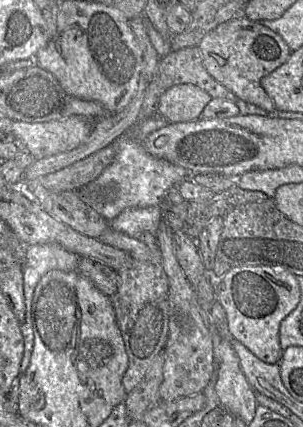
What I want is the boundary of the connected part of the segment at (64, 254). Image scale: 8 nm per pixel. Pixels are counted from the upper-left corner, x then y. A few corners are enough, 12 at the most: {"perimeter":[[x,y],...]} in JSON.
{"perimeter":[[58,244],[26,246],[26,310],[53,270],[76,271],[76,254]]}

